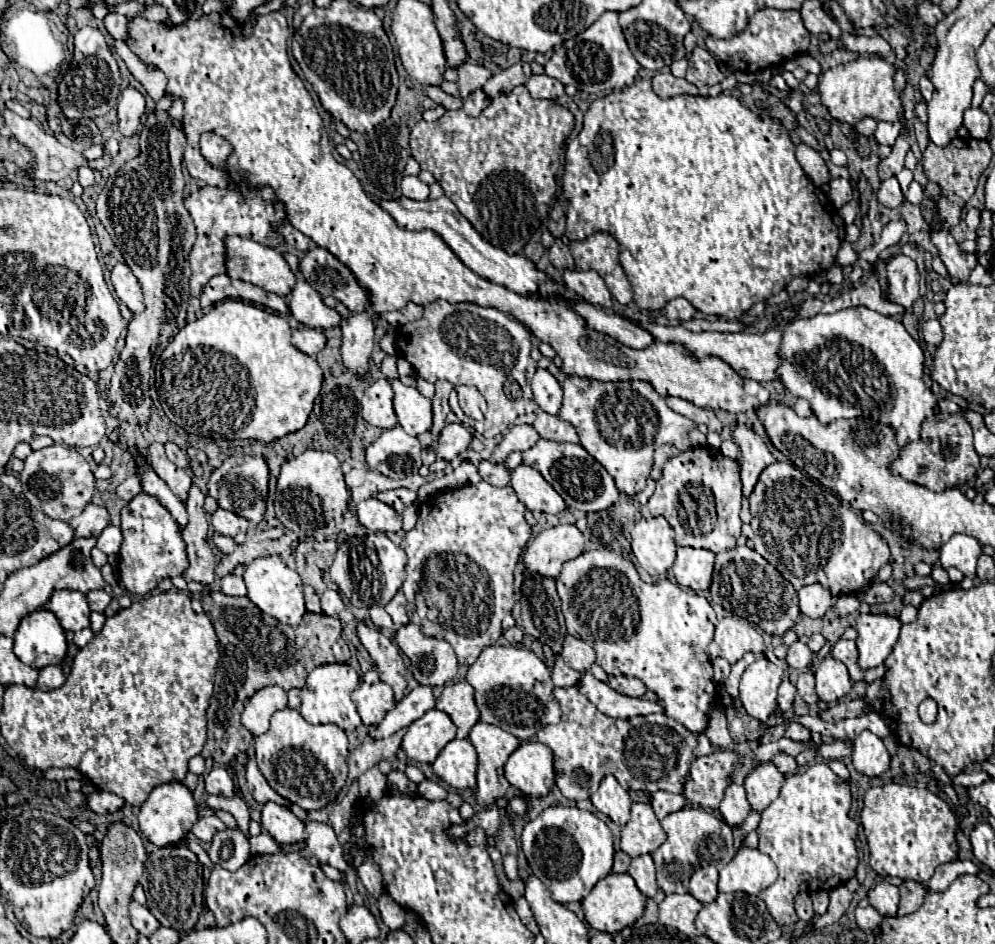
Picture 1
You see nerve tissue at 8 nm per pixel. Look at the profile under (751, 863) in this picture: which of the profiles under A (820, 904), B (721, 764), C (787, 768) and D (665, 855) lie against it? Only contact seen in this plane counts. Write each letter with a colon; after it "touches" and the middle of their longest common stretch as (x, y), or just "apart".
A: apart
B: apart
C: apart
D: touches (717, 882)

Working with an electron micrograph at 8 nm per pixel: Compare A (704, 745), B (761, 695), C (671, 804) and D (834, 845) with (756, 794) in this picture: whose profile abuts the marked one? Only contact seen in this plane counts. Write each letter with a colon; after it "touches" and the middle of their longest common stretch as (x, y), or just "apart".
A: apart
B: apart
C: apart
D: touches (776, 796)

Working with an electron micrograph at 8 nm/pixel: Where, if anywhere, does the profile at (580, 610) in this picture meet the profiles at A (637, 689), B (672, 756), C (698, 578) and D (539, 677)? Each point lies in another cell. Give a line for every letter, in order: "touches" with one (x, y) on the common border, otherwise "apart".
A: touches (631, 676)
B: touches (679, 722)
C: touches (691, 590)
D: apart

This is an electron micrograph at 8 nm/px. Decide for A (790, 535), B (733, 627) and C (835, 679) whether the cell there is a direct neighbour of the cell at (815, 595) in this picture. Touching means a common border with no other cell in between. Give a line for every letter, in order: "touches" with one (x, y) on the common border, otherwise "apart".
A: touches (822, 585)
B: apart
C: apart

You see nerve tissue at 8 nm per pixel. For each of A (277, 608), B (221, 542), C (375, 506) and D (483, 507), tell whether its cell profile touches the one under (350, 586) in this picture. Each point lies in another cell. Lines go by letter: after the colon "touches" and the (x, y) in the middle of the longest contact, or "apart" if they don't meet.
A: apart
B: apart
C: touches (378, 531)
D: touches (404, 566)

